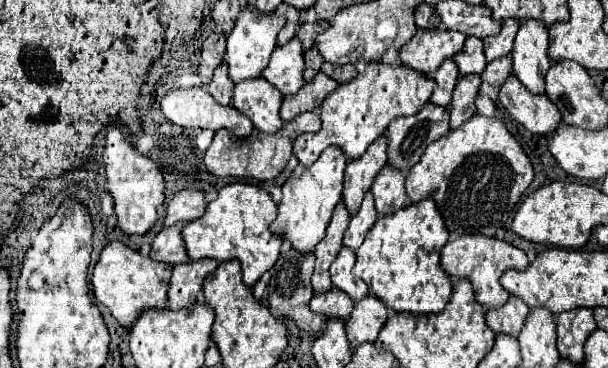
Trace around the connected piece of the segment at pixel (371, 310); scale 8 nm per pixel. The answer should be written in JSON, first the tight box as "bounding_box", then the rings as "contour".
{"bounding_box":[345,295,389,349],"contour":[[[373,295],[355,303],[351,317],[345,321],[345,331],[347,331],[351,349],[359,347],[361,343],[375,341],[383,323],[387,321],[387,315],[389,315],[389,309],[383,305],[381,299]]]}

